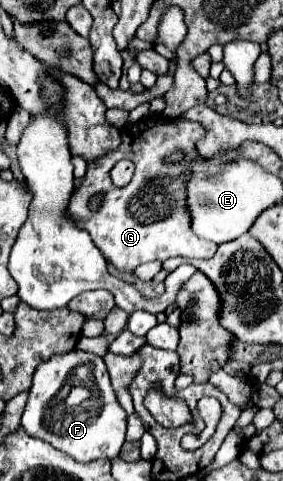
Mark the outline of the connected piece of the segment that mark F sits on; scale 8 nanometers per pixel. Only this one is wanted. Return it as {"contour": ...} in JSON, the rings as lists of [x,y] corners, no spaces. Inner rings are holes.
{"contour":[[[74,349],[64,355],[52,355],[48,361],[38,365],[22,415],[22,427],[32,437],[48,441],[80,463],[88,463],[94,459],[114,459],[126,439],[126,425],[126,411],[116,399],[116,393],[110,385],[108,369],[100,357]],[[76,377],[80,379],[80,387],[86,389],[86,397],[84,393],[82,397],[74,397],[76,387],[72,387],[70,381]]]}

